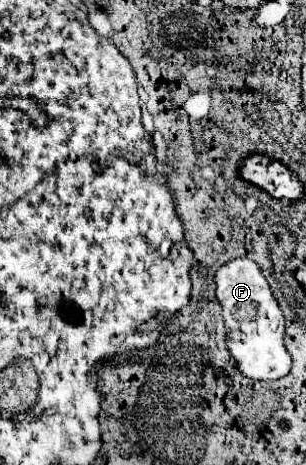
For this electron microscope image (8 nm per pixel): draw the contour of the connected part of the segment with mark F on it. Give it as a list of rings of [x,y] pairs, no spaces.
[[[236,258],[224,264],[215,274],[216,297],[226,322],[228,350],[236,360],[236,368],[250,380],[278,380],[290,370],[290,354],[286,350],[286,318],[278,306],[262,268],[248,260]]]

